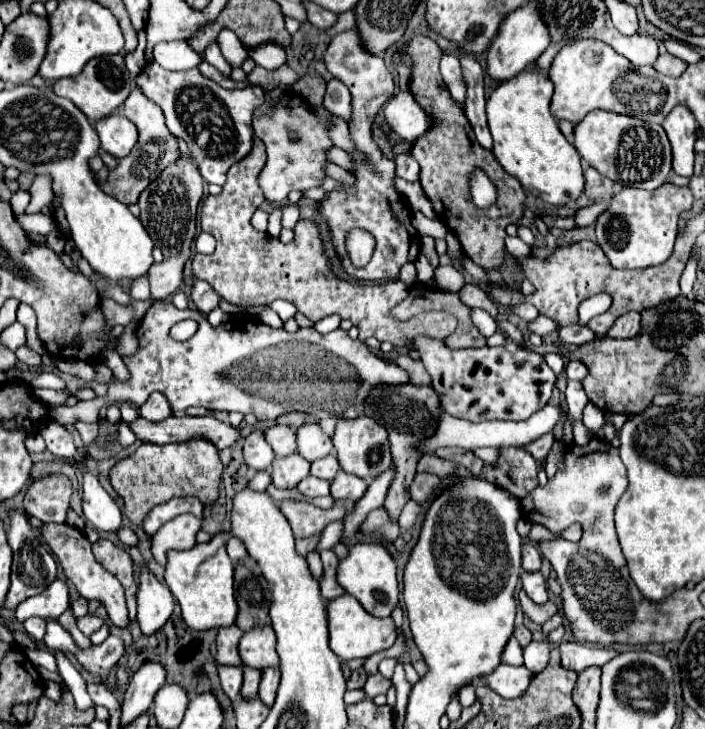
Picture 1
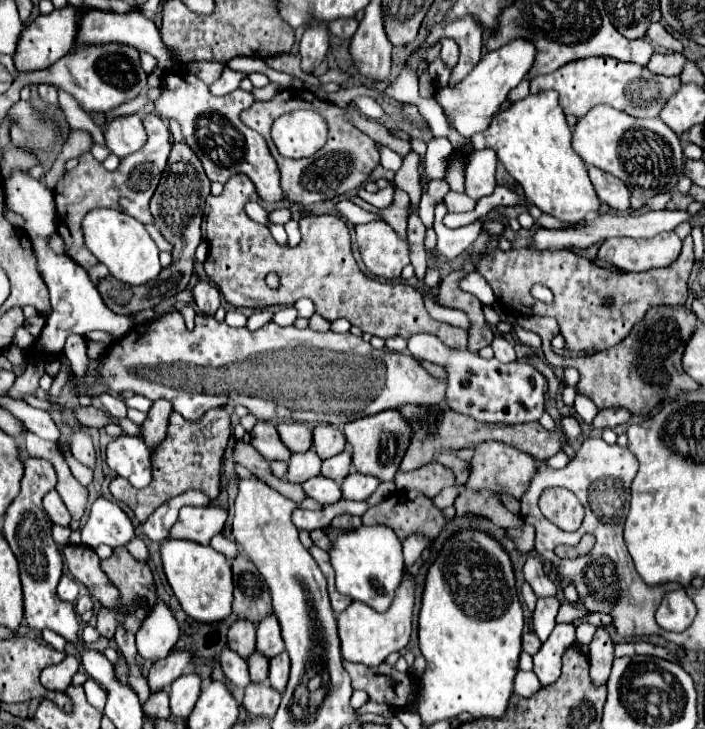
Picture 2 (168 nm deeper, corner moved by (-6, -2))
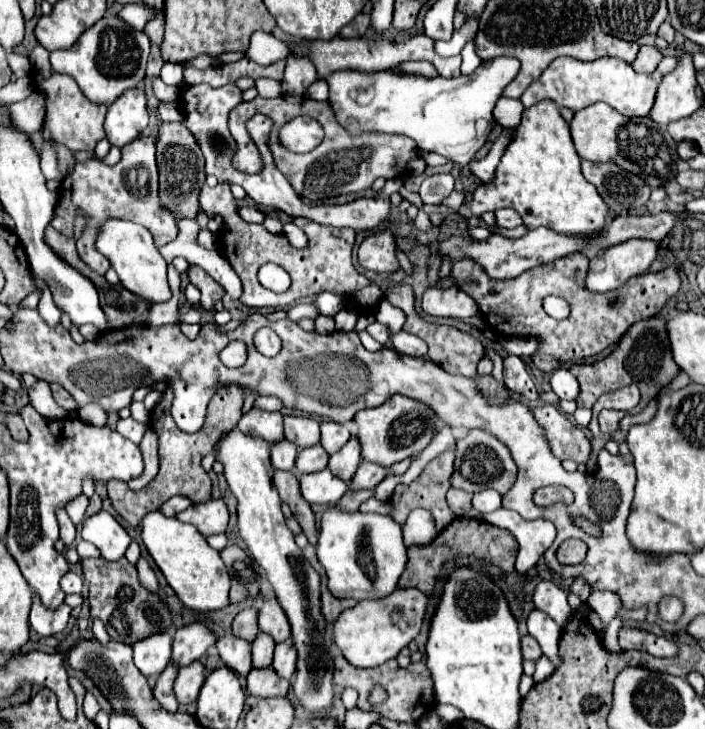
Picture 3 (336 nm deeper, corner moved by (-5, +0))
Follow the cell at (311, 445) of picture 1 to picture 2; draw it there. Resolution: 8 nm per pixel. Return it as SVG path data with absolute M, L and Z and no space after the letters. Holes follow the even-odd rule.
M318 425L314 427L314 451L320 459L328 459L338 455L346 447L346 437L342 431L334 429L332 425Z

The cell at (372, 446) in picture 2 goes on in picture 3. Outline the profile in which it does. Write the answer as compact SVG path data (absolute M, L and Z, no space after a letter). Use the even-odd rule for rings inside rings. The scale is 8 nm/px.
M391 397L377 409L363 409L353 417L357 439L361 443L361 459L383 465L385 469L411 455L421 453L437 433L437 415L427 405L409 397Z

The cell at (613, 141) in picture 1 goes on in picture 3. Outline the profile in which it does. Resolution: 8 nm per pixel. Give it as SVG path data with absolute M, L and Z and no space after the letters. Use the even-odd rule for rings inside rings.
M593 103L575 113L571 121L571 137L581 159L593 163L615 163L621 169L639 175L651 189L665 187L677 177L677 143L667 127L657 125L649 117L623 117L607 103Z

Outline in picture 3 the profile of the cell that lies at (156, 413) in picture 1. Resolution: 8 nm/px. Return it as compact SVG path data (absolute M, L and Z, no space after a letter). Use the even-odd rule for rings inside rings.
M147 423L145 435L143 435L143 441L139 443L139 447L141 447L141 453L145 459L145 471L135 481L129 481L129 489L133 489L133 491L143 489L159 471L159 437L149 423Z

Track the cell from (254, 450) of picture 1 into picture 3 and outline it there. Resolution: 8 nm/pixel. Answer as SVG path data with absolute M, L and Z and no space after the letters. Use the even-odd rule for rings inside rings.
M251 409L241 417L237 427L241 429L241 433L263 439L269 445L279 443L283 439L283 415L279 411L267 413L267 411Z

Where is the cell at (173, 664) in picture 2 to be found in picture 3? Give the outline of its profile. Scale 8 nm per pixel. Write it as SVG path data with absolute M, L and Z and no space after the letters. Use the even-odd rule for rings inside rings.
M191 623L175 631L171 665L183 667L201 659L205 651L215 643L215 635L201 623Z

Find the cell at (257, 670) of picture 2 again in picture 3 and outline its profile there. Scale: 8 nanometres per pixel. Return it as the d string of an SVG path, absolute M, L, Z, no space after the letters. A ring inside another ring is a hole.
M259 633L257 639L251 643L251 653L253 653L253 667L255 669L265 669L271 665L273 661L273 649L275 649L275 641L265 635Z

